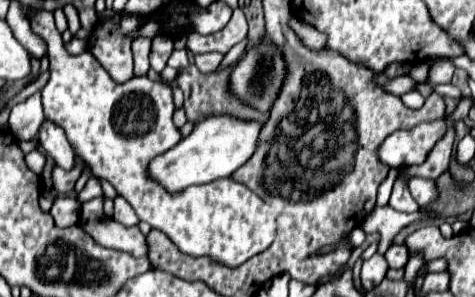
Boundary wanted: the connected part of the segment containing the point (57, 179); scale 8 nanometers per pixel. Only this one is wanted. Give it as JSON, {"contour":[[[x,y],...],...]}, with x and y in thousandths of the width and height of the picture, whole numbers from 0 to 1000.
{"contour":[[[160,535],[160,562],[152,576],[135,576],[126,562],[114,562],[109,569],[109,636],[126,657],[152,650],[160,603],[168,596],[168,576],[173,576],[173,535]]]}

